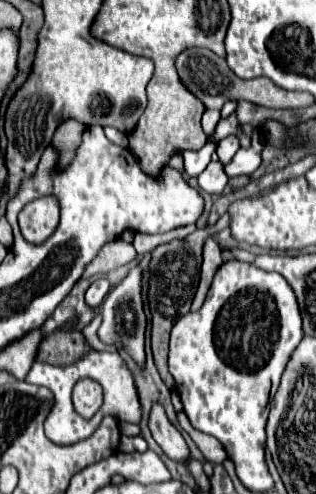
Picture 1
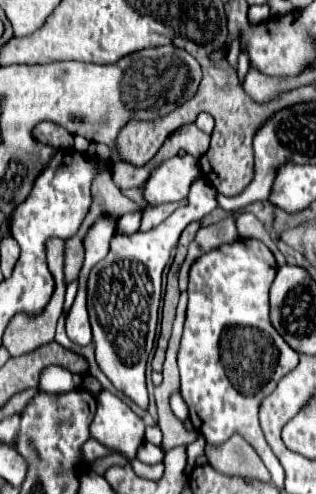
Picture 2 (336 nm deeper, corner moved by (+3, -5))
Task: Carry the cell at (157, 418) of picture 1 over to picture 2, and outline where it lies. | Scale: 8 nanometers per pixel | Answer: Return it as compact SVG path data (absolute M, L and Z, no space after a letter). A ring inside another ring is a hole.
M199 178L191 186L187 206L177 208L157 228L135 234L115 232L109 254L89 272L87 312L93 330L95 360L111 384L117 390L121 388L121 392L141 408L147 408L149 402L145 388L145 364L155 344L163 268L167 266L171 250L177 246L183 228L191 220L201 220L217 206L215 196L215 188L205 178Z

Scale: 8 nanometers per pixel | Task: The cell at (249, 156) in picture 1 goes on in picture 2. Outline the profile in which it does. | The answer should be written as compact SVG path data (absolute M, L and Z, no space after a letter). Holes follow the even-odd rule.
M191 154L173 156L159 162L143 184L143 200L149 206L187 198L195 178L201 176L199 160Z

